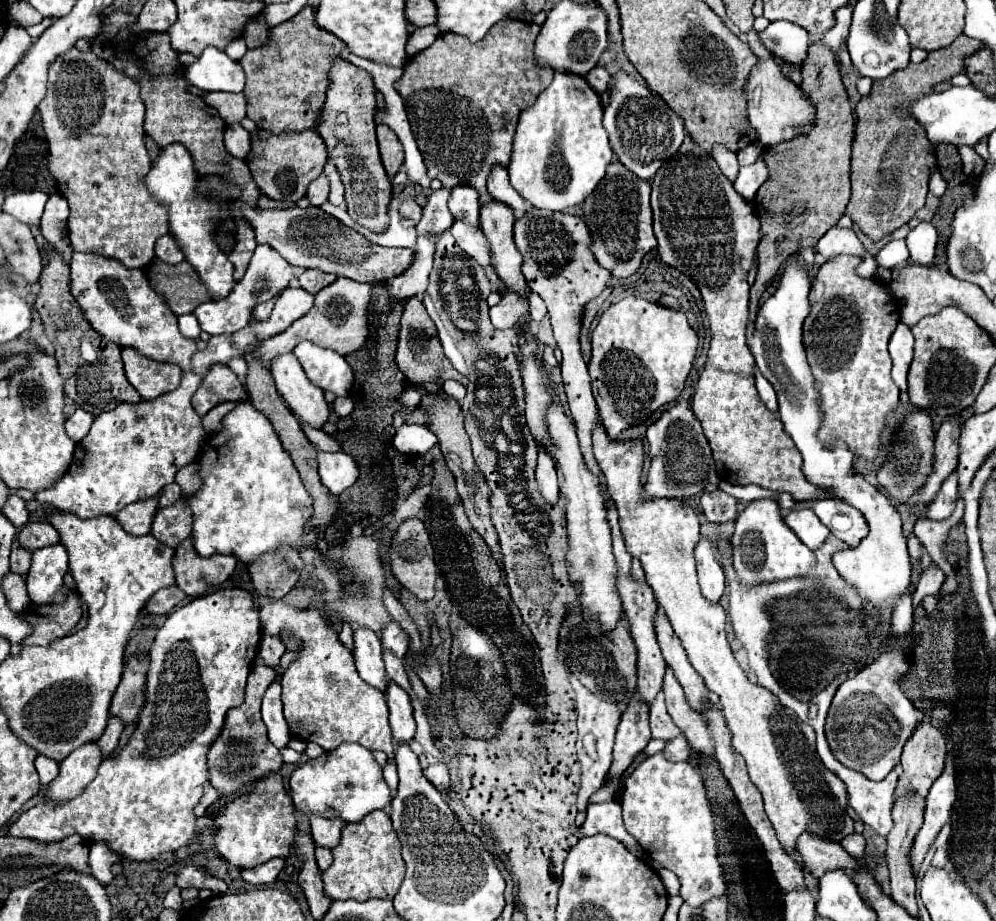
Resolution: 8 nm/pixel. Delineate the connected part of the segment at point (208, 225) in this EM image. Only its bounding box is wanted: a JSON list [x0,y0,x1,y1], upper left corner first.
[144,144,234,300]

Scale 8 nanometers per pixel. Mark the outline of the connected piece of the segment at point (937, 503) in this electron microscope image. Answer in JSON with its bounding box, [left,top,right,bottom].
[926,472,958,520]

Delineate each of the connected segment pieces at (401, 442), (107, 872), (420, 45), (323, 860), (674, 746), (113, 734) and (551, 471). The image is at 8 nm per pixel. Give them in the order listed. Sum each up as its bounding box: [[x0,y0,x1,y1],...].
[[398,424,437,454],[90,842,122,886],[406,26,440,56],[316,848,332,872],[664,736,690,762],[96,718,122,758],[536,446,560,504]]

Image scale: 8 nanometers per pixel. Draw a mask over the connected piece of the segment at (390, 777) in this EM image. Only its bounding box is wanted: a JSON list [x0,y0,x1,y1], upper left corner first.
[384,760,398,794]

